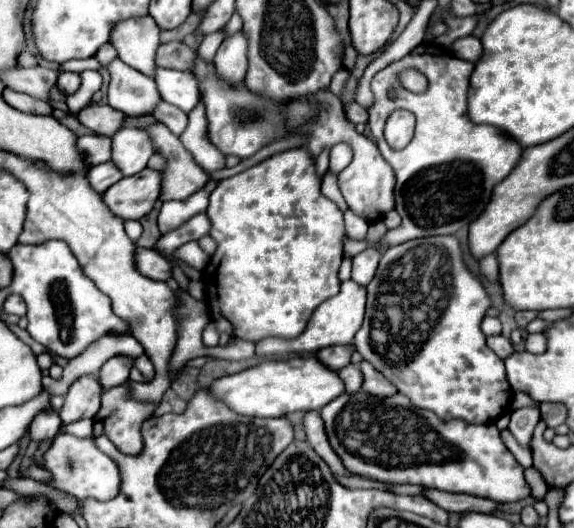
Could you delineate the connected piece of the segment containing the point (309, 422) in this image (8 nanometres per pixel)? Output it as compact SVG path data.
M312 410L312 412L306 412L304 416L304 428L306 428L306 440L310 442L310 446L318 452L318 456L330 466L330 470L334 474L348 474L348 476L354 476L350 474L344 466L342 466L342 460L338 458L338 454L334 454L328 438L326 438L326 432L324 432L324 422L320 418L320 412Z

